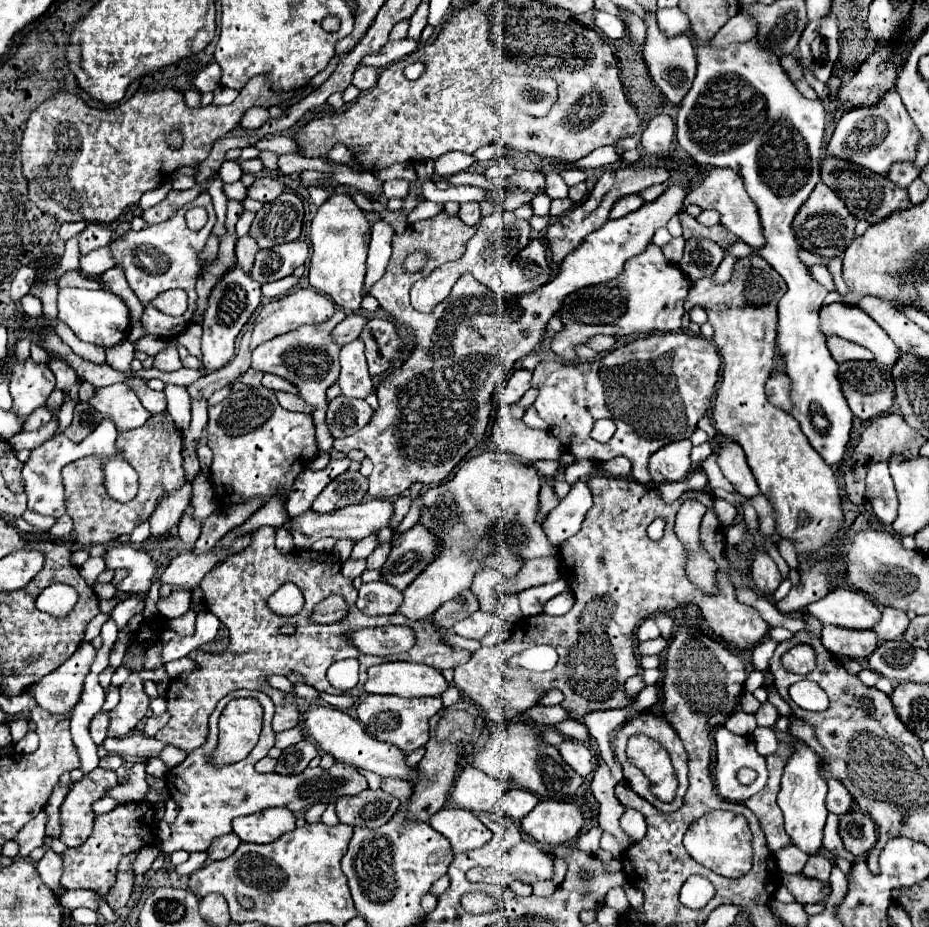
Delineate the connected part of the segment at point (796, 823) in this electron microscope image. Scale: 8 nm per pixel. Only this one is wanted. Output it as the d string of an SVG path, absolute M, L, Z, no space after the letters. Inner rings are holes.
M775 731L776 737L792 748L792 754L784 766L782 784L778 792L778 806L784 812L786 832L792 838L794 846L798 846L806 854L816 854L822 846L822 828L826 824L826 780L820 776L820 758L818 754L802 740L794 738L790 732Z

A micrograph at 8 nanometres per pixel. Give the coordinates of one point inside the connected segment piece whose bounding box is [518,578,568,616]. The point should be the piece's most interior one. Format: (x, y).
(531, 601)

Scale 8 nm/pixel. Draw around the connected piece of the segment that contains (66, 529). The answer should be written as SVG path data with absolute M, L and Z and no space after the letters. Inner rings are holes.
M68 514L60 516L56 520L56 524L50 528L50 534L56 536L56 538L62 538L62 536L68 536L72 532L72 518Z

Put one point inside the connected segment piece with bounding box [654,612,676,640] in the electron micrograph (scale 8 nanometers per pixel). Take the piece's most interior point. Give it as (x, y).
(665, 623)

